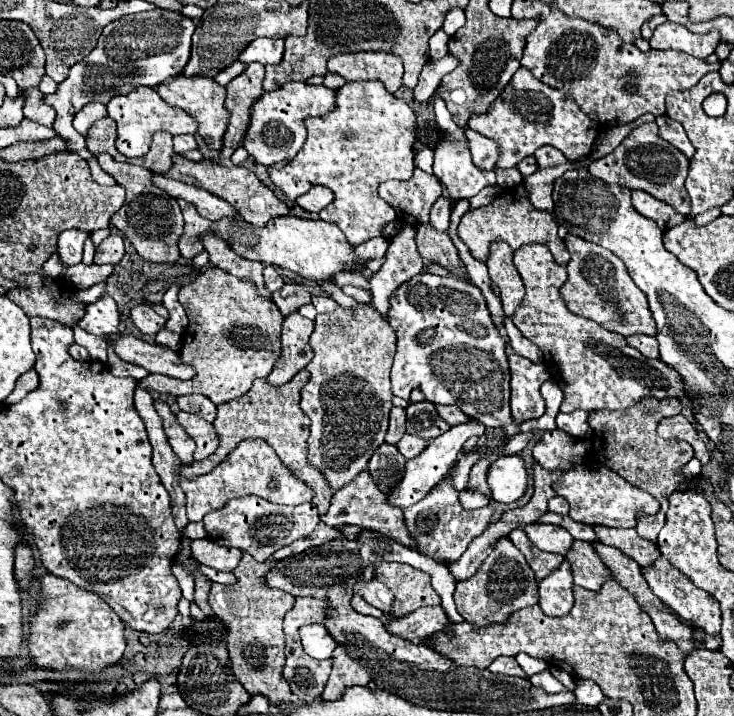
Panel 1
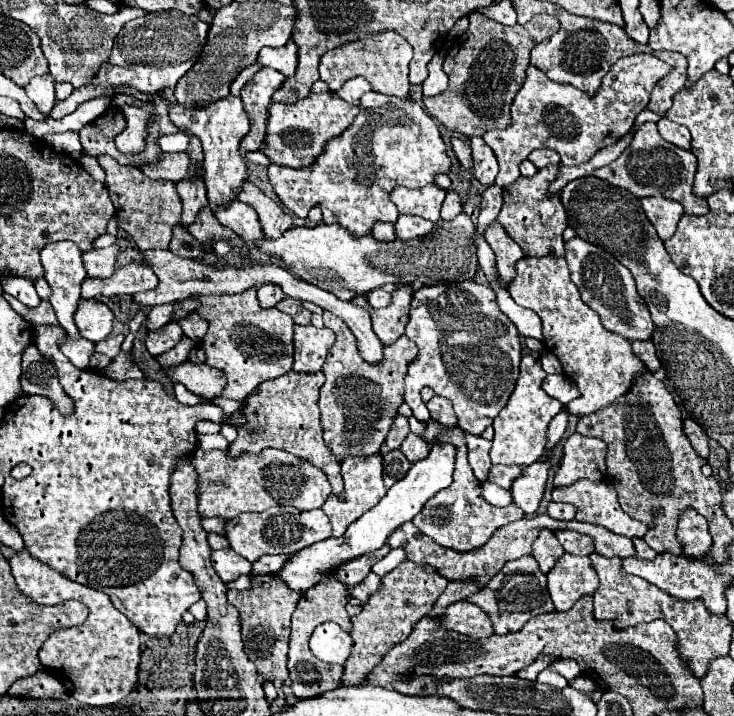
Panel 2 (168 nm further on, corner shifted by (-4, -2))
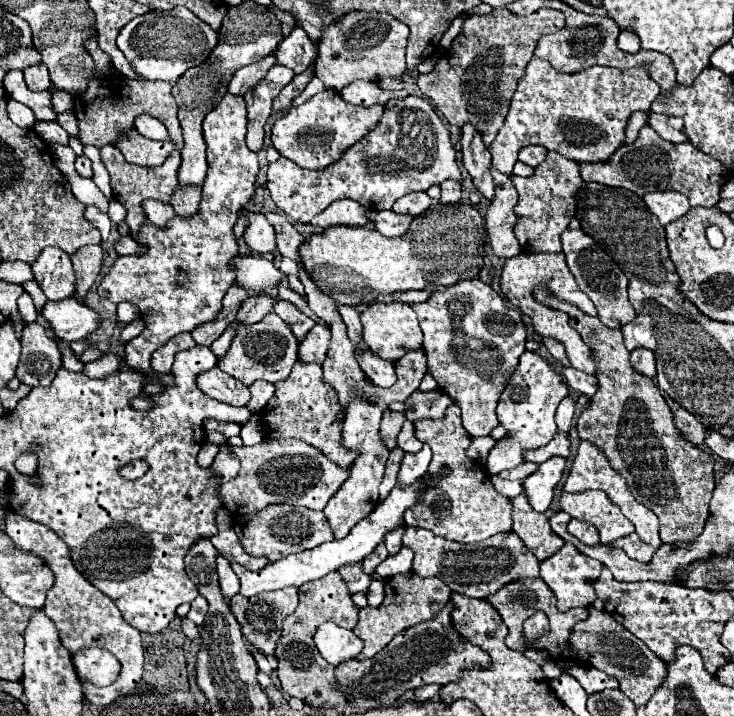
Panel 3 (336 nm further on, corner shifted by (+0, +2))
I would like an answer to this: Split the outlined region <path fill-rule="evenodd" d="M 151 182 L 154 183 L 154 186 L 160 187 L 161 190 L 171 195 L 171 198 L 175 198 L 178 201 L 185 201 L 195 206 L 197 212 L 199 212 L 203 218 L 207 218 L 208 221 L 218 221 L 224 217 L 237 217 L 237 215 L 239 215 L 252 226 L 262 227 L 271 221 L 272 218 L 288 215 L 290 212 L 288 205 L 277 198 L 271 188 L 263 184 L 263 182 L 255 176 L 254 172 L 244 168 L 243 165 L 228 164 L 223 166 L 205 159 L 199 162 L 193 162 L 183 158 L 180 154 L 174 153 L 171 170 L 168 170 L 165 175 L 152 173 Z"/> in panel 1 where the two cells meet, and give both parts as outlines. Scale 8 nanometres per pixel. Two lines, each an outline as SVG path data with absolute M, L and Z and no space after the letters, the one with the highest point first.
M174 153L173 166L165 174L167 178L179 180L184 184L203 188L207 192L222 198L228 204L231 204L243 220L249 222L252 226L262 227L271 221L272 218L289 214L290 208L275 195L275 192L263 184L254 172L244 168L243 165L221 165L211 160L202 159L199 162L193 162L183 158L182 155Z
M156 173L151 174L151 182L154 183L154 186L160 187L161 190L171 195L171 198L195 206L197 212L208 221L218 221L224 217L237 217L238 215L231 204L207 192L207 190L203 190L203 188L190 186L179 182L179 180L167 178L164 174Z

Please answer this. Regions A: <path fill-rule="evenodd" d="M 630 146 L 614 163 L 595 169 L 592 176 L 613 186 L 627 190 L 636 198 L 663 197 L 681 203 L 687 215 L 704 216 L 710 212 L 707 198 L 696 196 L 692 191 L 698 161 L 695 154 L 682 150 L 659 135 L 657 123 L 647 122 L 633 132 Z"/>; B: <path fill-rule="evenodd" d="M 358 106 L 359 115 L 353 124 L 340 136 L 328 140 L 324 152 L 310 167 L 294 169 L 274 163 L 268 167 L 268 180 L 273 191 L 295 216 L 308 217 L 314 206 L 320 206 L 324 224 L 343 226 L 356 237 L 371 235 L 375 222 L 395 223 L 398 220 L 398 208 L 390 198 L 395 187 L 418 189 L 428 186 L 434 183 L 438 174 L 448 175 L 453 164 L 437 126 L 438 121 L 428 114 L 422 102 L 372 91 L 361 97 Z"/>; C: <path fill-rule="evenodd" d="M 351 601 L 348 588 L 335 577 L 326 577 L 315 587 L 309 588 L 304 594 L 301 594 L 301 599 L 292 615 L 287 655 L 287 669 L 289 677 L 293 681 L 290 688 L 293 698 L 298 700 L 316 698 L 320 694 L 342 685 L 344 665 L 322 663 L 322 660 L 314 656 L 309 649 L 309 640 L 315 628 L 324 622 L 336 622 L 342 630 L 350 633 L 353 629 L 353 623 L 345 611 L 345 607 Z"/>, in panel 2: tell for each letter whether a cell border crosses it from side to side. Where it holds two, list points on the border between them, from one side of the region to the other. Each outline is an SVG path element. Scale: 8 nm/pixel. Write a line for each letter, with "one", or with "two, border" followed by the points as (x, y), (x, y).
A: one
B: one
C: one

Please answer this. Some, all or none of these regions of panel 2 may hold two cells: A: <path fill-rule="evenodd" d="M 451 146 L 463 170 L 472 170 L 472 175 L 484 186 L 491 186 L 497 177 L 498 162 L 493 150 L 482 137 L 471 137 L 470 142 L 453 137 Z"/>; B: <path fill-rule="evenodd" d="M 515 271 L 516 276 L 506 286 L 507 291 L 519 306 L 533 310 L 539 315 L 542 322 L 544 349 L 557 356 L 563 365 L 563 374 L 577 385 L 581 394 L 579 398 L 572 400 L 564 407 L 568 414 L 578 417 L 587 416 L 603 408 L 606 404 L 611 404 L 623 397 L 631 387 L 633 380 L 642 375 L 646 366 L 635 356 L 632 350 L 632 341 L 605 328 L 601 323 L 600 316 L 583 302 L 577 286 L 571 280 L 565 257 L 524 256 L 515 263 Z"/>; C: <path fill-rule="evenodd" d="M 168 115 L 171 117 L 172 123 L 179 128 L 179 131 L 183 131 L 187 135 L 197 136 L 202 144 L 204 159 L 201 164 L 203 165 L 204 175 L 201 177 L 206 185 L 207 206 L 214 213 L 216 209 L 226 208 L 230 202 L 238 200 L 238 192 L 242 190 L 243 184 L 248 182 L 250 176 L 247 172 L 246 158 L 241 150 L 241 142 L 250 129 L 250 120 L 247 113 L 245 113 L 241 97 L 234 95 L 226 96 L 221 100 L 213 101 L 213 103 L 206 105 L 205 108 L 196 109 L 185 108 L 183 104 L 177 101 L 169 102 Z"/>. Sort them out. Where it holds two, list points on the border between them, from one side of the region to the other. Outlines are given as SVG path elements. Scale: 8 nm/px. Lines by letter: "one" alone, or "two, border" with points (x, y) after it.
A: two, border (469, 142), (471, 156), (472, 169)
B: one
C: one

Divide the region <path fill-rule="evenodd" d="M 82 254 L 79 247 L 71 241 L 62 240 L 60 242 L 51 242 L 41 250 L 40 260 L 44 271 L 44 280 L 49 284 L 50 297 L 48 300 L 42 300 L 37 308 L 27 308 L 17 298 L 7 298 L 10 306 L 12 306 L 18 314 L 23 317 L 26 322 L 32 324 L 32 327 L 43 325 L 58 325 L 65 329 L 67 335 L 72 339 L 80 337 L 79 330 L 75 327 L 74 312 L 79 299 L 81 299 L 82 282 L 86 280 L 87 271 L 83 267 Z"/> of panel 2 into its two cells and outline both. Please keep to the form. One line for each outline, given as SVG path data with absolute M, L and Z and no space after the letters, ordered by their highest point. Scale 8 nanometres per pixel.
M62 240L60 242L51 242L41 250L40 260L44 271L44 280L49 284L50 297L48 301L55 311L56 319L60 327L65 329L67 335L72 339L80 337L79 330L75 327L74 312L79 299L81 299L82 282L86 280L87 271L83 267L82 254L79 247L71 241Z
M7 298L10 306L12 306L18 314L23 317L26 322L32 324L32 327L43 325L60 325L52 305L48 300L42 300L37 308L27 308L17 298Z

